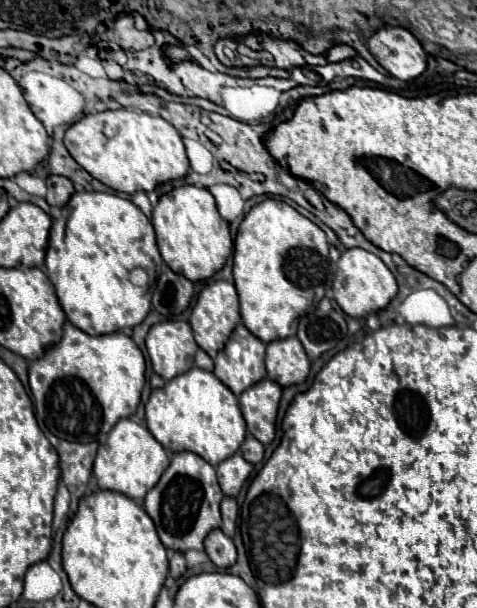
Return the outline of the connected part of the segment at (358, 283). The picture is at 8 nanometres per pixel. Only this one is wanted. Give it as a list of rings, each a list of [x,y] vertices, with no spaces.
[[[356,247],[356,249],[346,249],[340,255],[340,259],[336,261],[332,291],[334,291],[336,303],[342,307],[342,311],[346,315],[350,315],[354,319],[362,319],[370,313],[386,309],[388,303],[396,297],[398,285],[396,285],[392,271],[382,263],[382,259]]]

